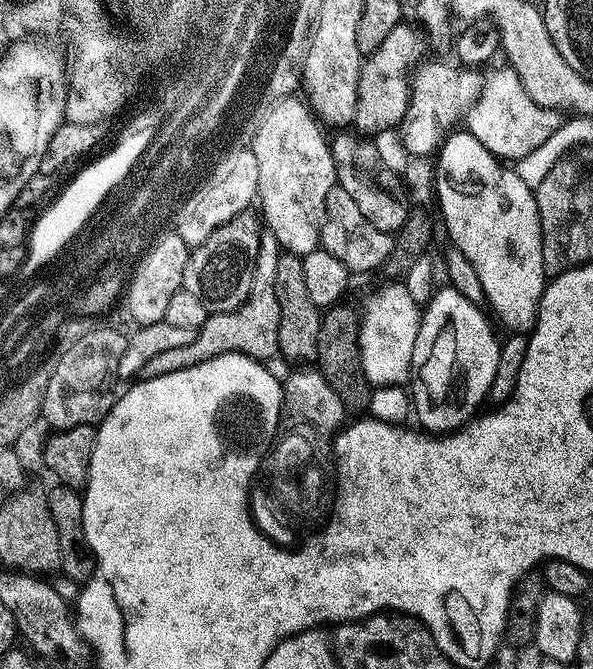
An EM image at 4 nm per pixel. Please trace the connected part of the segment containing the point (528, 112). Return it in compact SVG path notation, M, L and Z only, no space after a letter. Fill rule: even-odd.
M512 66L491 69L491 76L484 81L476 104L466 115L466 125L471 139L482 142L486 150L490 150L501 161L518 162L532 150L538 150L554 130L558 130L562 123L562 116L555 108L543 108L536 99L524 88L519 73Z

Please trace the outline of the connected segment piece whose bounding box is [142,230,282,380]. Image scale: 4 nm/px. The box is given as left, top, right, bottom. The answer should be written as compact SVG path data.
M270 231L260 234L260 250L254 268L254 283L246 302L233 312L218 312L209 315L207 322L196 333L194 342L186 346L178 346L178 350L162 350L155 358L146 362L142 373L143 379L158 378L162 374L174 374L174 370L186 370L190 366L198 366L202 362L210 362L210 358L218 358L227 352L237 352L252 360L268 362L272 355L280 352L278 346L278 294L274 290L274 273L278 267L278 258L282 249L278 238Z

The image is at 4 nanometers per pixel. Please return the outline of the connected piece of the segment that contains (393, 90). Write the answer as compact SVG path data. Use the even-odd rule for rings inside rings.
M400 24L386 34L386 42L378 46L360 65L360 81L358 82L358 102L356 103L355 127L361 133L384 132L387 128L395 129L400 121L409 115L408 112L408 68L413 61L408 57L408 30L400 32Z

